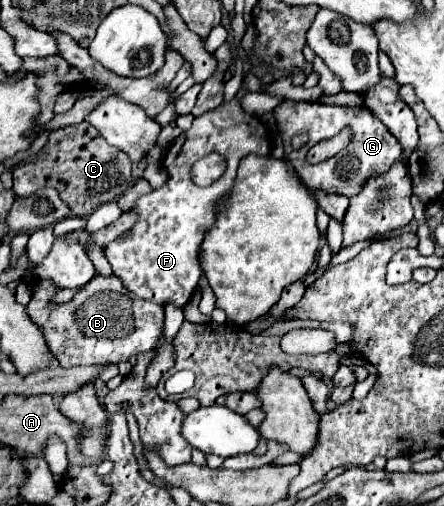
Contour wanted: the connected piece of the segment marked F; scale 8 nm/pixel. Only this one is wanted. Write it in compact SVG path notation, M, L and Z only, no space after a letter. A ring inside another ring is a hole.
M232 100L222 104L198 118L190 130L182 132L174 144L168 148L162 164L168 174L168 182L142 196L134 210L138 212L138 222L132 226L128 240L110 242L104 250L112 270L122 278L124 286L138 298L152 300L158 304L174 302L184 306L190 300L192 290L202 274L198 262L198 250L202 246L202 236L214 226L218 210L230 198L230 190L236 180L238 162L246 154L270 156L270 130L266 124L242 110L242 106ZM206 154L222 154L226 160L226 172L212 186L196 186L192 180L192 166Z

